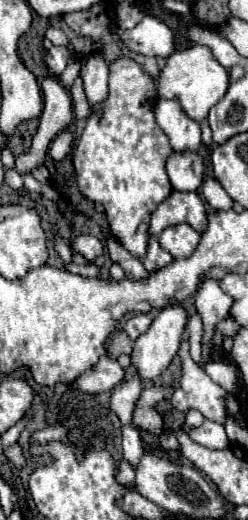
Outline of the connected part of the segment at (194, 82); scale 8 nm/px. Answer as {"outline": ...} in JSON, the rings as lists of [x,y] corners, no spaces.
{"outline":[[[194,45],[184,51],[176,51],[166,59],[166,67],[160,71],[158,81],[158,93],[162,99],[178,99],[182,103],[184,113],[194,119],[202,121],[208,117],[208,111],[212,105],[216,105],[230,85],[230,73],[226,67],[222,67],[216,57],[212,55],[212,49],[206,45]]]}

